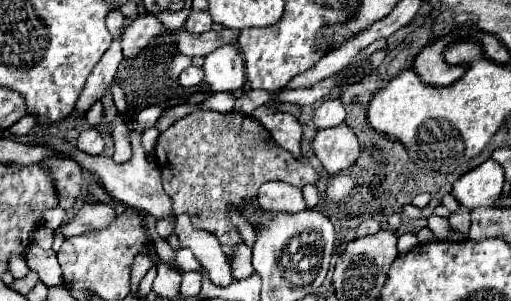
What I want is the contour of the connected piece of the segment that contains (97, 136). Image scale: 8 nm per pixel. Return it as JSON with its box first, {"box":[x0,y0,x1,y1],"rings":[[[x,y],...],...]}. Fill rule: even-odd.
{"box":[76,128,104,154],"rings":[[[88,128],[88,130],[80,132],[80,136],[76,140],[76,146],[86,154],[102,154],[104,138],[96,128]]]}

